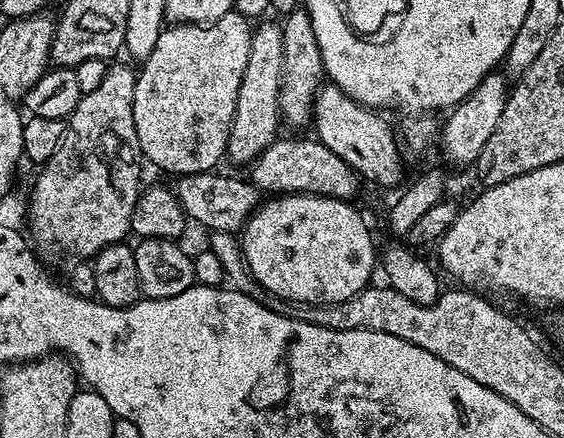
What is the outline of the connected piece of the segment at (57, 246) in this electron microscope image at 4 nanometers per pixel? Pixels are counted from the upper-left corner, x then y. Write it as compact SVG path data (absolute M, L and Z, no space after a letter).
M120 62L109 63L106 70L106 78L102 78L102 83L98 87L90 90L90 94L80 97L78 106L66 121L64 141L58 146L55 154L39 169L40 177L37 178L36 185L32 188L32 201L28 204L28 220L32 223L33 237L31 236L31 239L37 245L40 243L42 247L49 248L52 252L69 252L69 257L72 258L92 258L106 246L121 243L131 233L130 218L136 215L136 202L140 199L142 191L142 183L140 184L142 153L140 151L140 143L138 142L138 130L134 130L134 86L136 85L138 72L131 63L128 63L129 65L116 63Z

